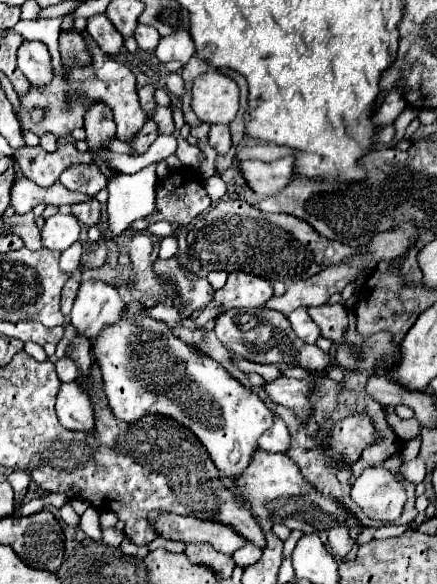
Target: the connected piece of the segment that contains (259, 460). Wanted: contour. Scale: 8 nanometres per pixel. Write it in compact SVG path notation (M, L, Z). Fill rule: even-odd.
M259 449L251 457L247 469L231 485L231 491L251 509L257 519L267 523L283 523L289 529L301 529L303 533L315 533L321 537L323 545L327 537L327 551L337 561L351 561L355 557L357 535L361 533L363 525L337 501L327 501L327 497L319 495L315 487L307 485L299 473L299 467L287 455Z

